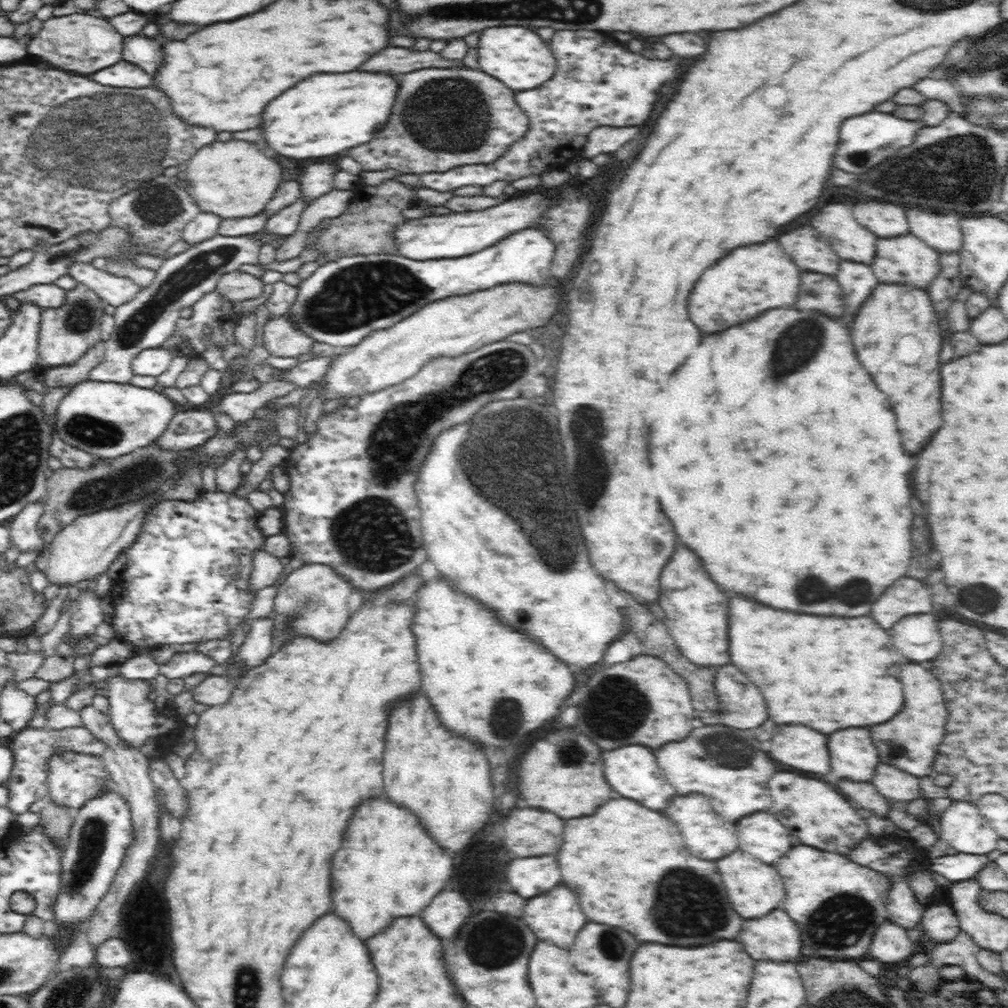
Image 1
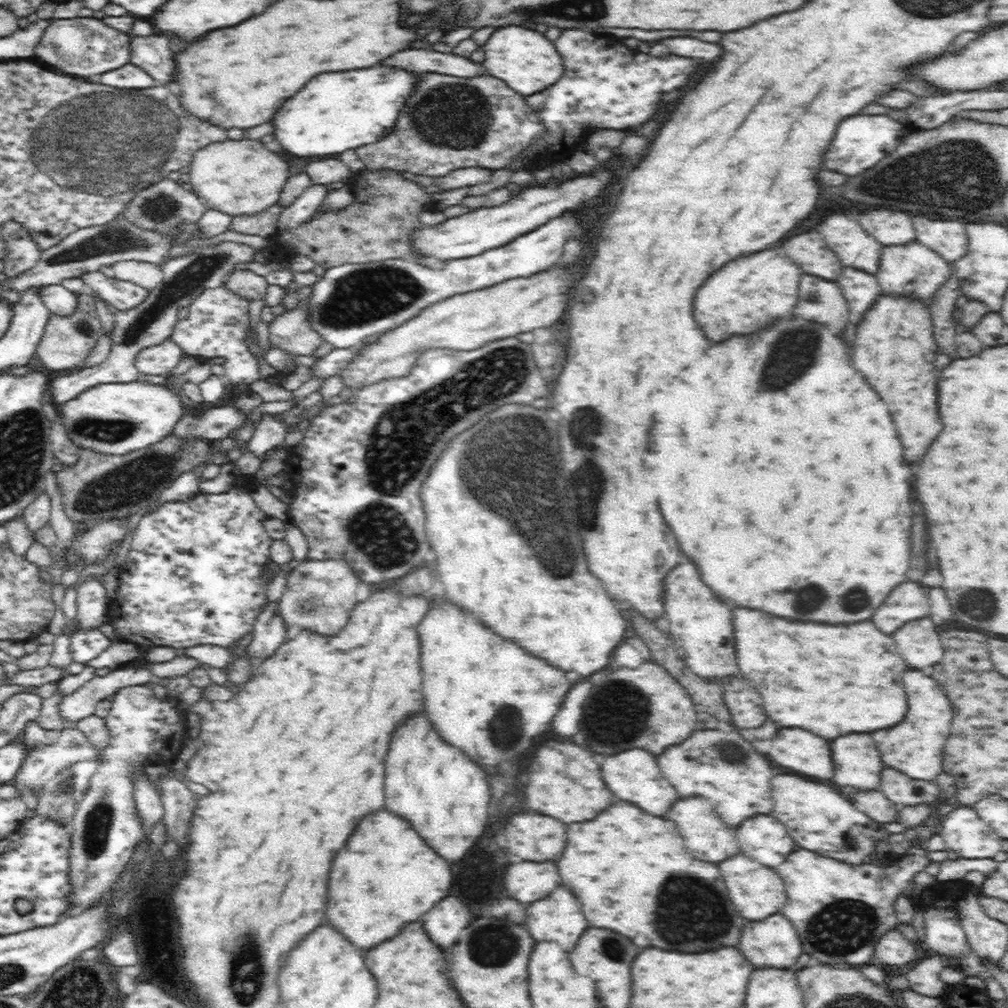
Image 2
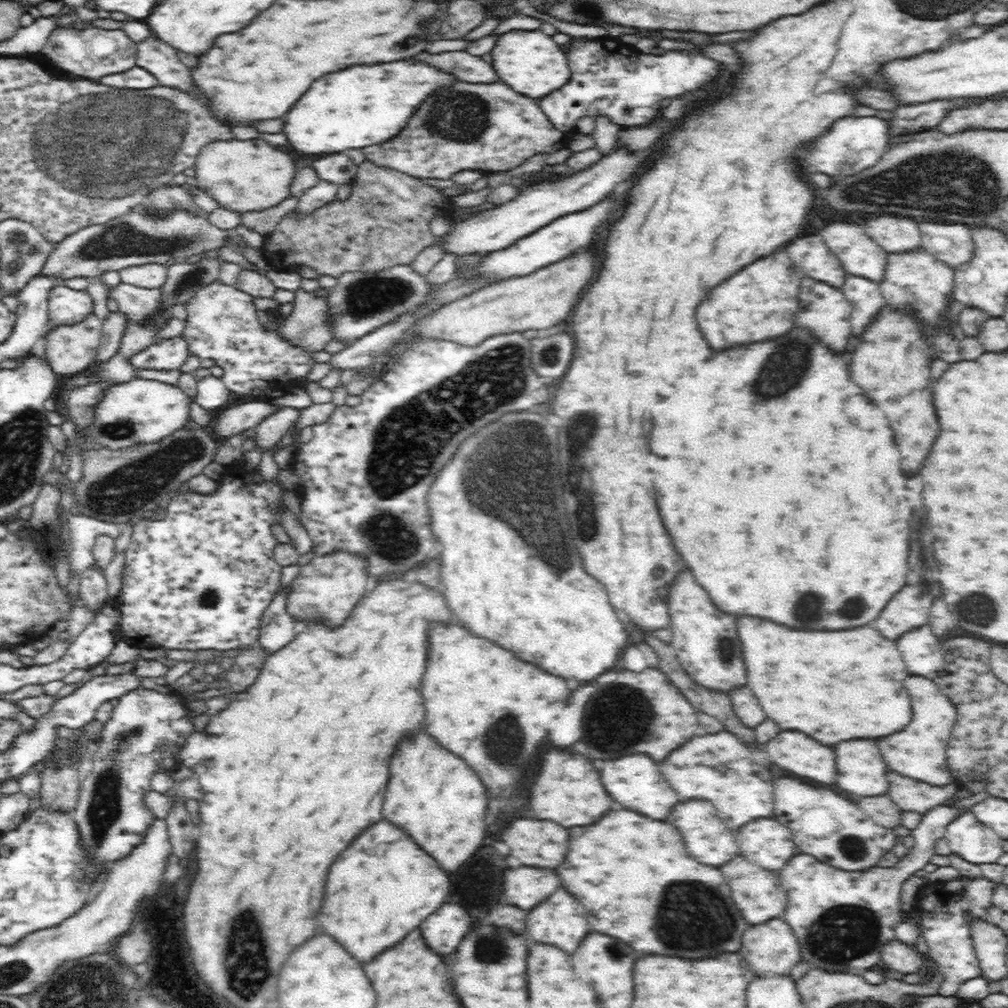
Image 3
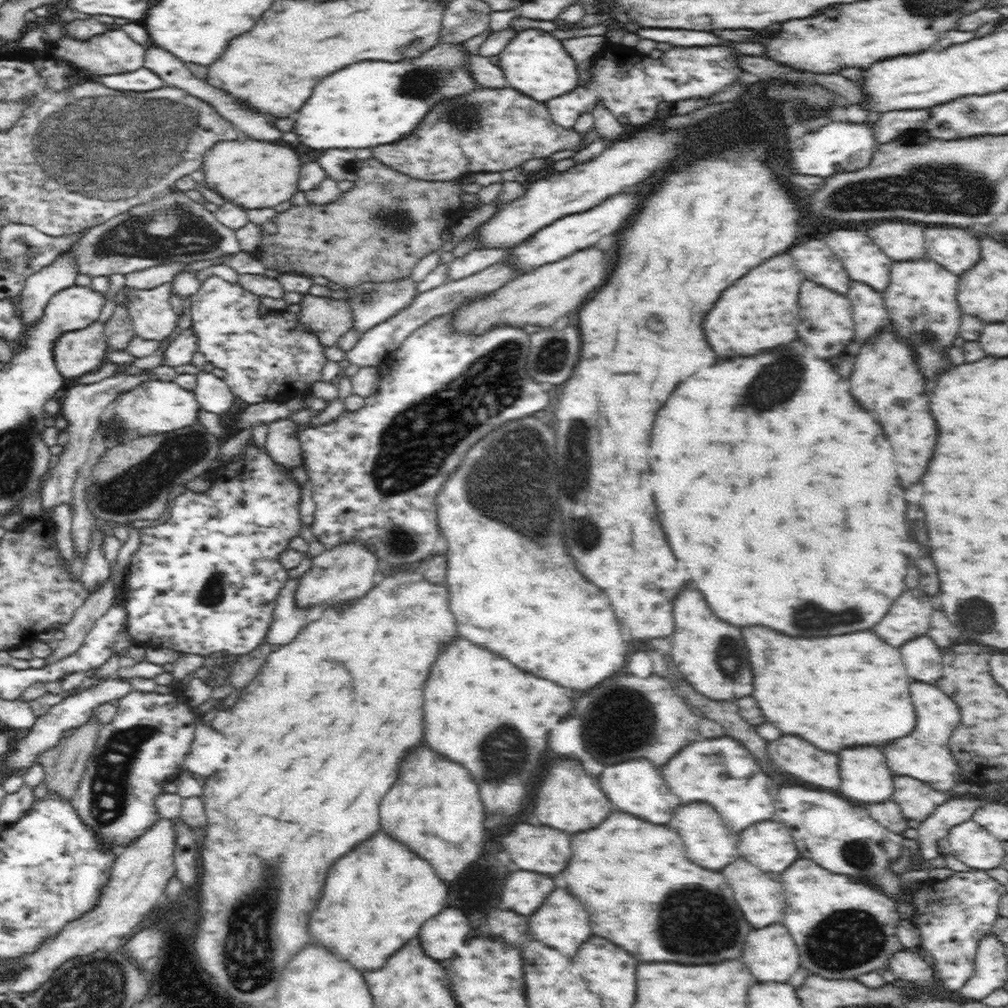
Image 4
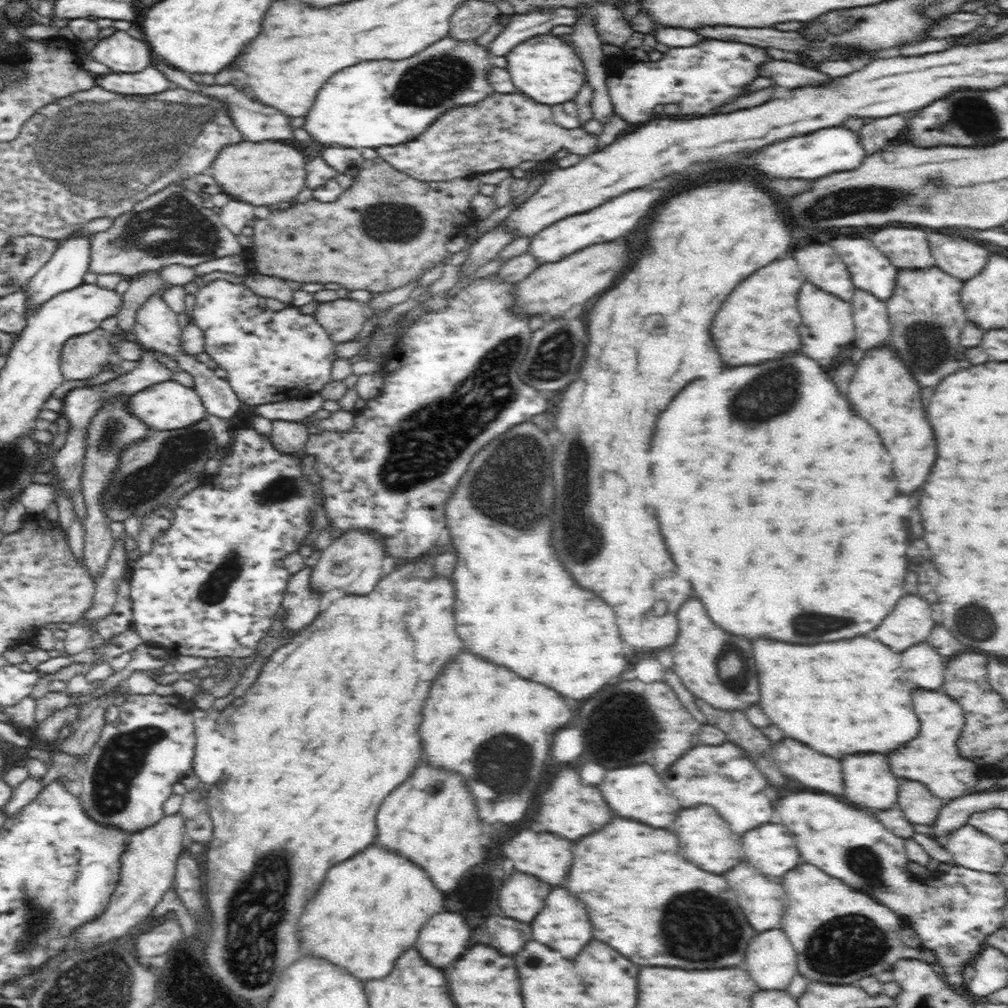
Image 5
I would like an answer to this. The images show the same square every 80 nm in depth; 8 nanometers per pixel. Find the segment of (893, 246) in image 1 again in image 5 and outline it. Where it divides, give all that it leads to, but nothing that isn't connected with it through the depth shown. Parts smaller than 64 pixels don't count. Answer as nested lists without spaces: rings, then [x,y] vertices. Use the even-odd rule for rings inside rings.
[[[936,264],[922,269],[896,268],[896,270],[896,286],[894,286],[893,294],[885,302],[890,321],[888,343],[896,350],[896,353],[900,354],[905,365],[912,370],[920,386],[936,386],[950,372],[968,368],[965,359],[956,359],[956,356],[964,351],[960,350],[960,337],[968,319],[961,302],[962,281],[950,276]]]

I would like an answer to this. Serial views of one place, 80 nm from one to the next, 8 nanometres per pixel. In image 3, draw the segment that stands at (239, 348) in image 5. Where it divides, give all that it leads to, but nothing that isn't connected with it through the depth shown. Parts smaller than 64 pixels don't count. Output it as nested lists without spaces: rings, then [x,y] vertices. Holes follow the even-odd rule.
[[[216,280],[198,290],[185,307],[187,318],[180,337],[188,343],[189,354],[198,356],[202,361],[205,358],[216,360],[216,364],[224,368],[221,379],[225,388],[234,394],[258,396],[264,382],[292,382],[306,376],[314,366],[308,351],[278,337],[274,331],[278,324],[276,320],[268,332],[260,326],[254,316],[252,295],[238,290],[234,285],[221,284]]]

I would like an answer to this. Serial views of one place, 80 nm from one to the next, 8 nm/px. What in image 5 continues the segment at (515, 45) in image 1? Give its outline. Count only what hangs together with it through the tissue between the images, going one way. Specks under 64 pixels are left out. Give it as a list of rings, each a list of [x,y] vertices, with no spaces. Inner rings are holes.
[[[550,34],[524,40],[504,56],[510,79],[518,92],[544,105],[562,105],[574,101],[582,84],[588,81],[585,64],[572,46]]]

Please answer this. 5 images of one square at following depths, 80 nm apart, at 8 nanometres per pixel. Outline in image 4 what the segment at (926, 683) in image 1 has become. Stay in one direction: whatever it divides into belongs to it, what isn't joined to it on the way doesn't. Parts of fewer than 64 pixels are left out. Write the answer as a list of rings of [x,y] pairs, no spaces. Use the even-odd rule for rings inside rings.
[[[910,680],[909,689],[916,715],[913,732],[906,737],[890,741],[888,745],[881,748],[881,751],[893,775],[911,777],[926,782],[940,793],[948,792],[954,784],[966,780],[965,776],[961,775],[952,751],[949,750],[949,740],[953,730],[961,723],[958,706],[949,695],[932,684]]]

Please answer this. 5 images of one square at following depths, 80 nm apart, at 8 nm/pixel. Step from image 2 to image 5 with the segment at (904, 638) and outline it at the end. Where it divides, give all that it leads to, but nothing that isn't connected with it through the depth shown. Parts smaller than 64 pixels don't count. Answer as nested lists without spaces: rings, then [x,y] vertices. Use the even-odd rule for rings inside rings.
[[[926,641],[902,650],[901,663],[910,683],[926,690],[938,690],[944,682],[945,658]]]

